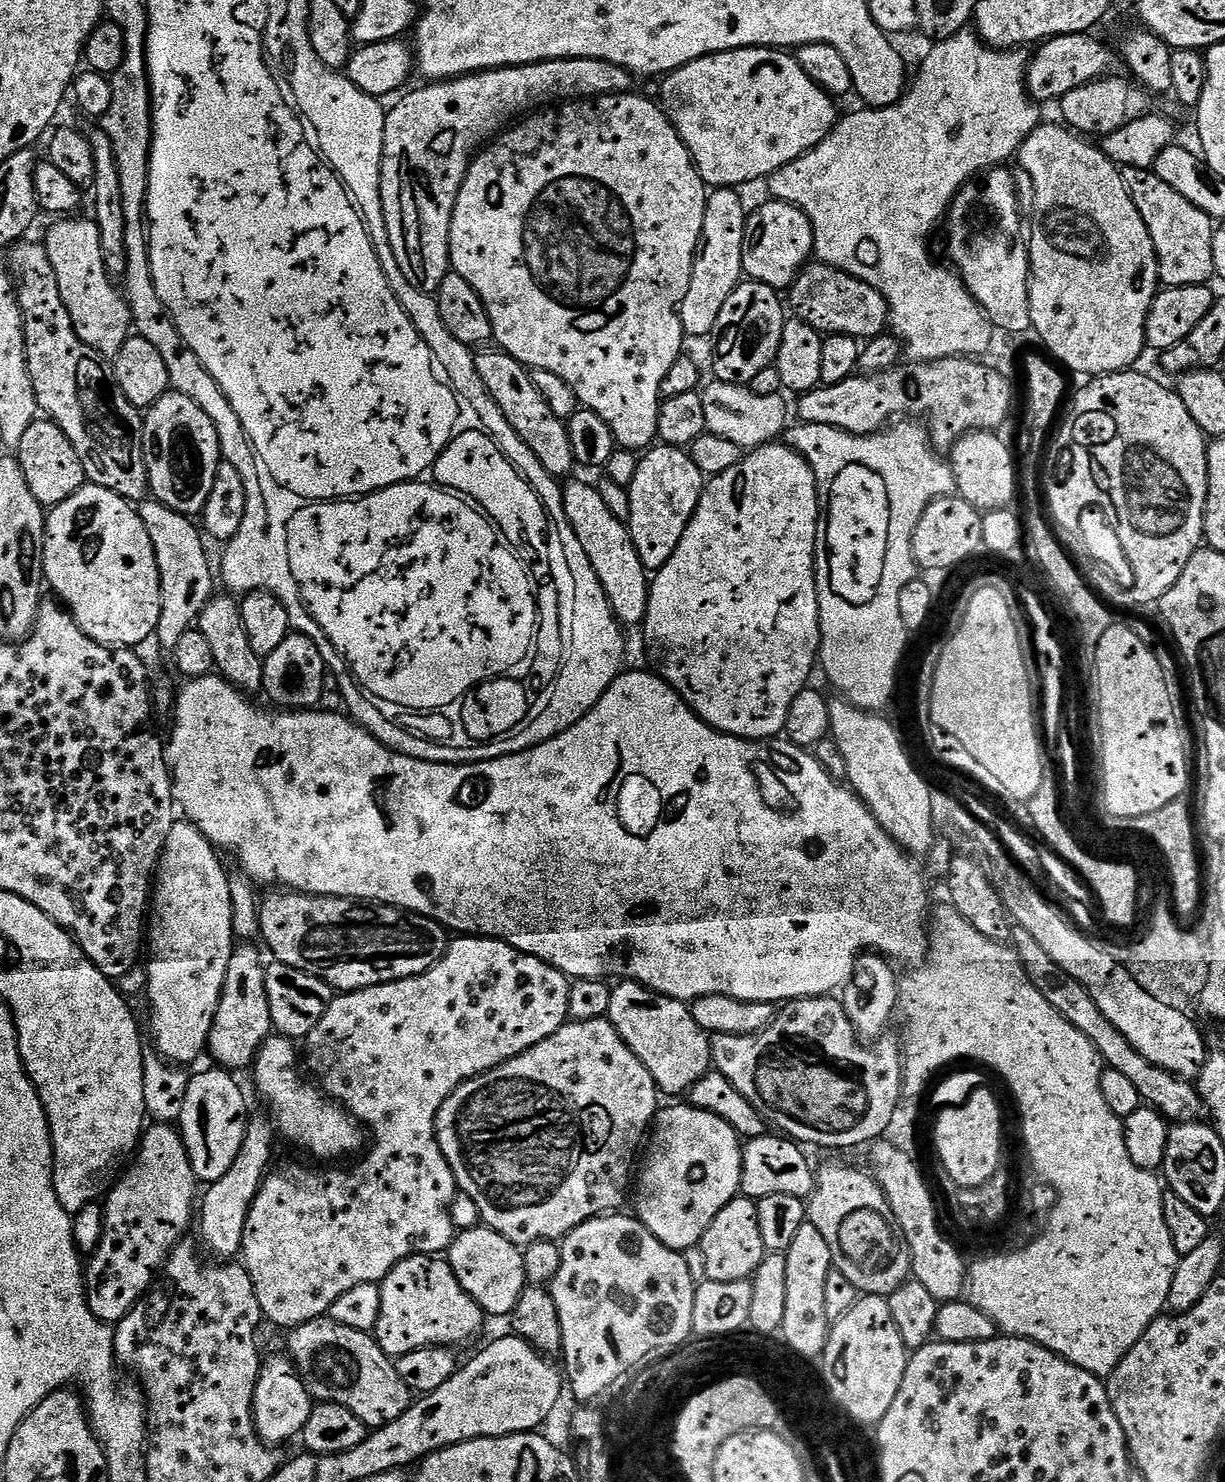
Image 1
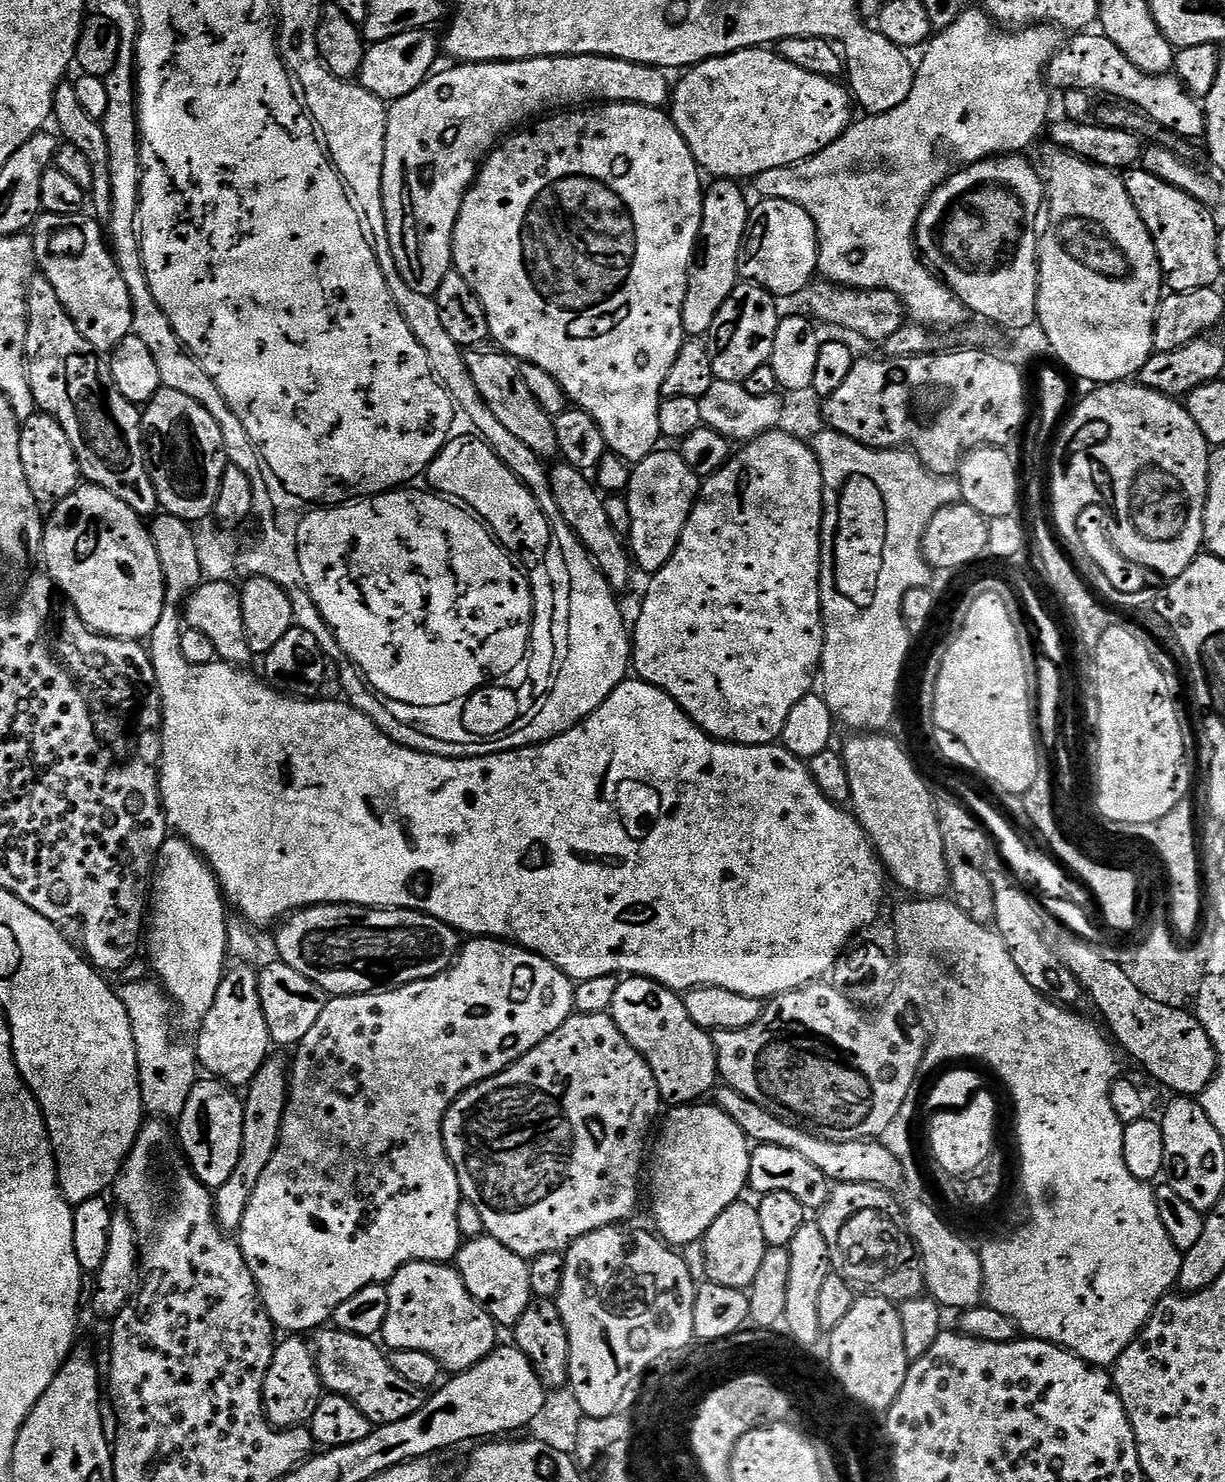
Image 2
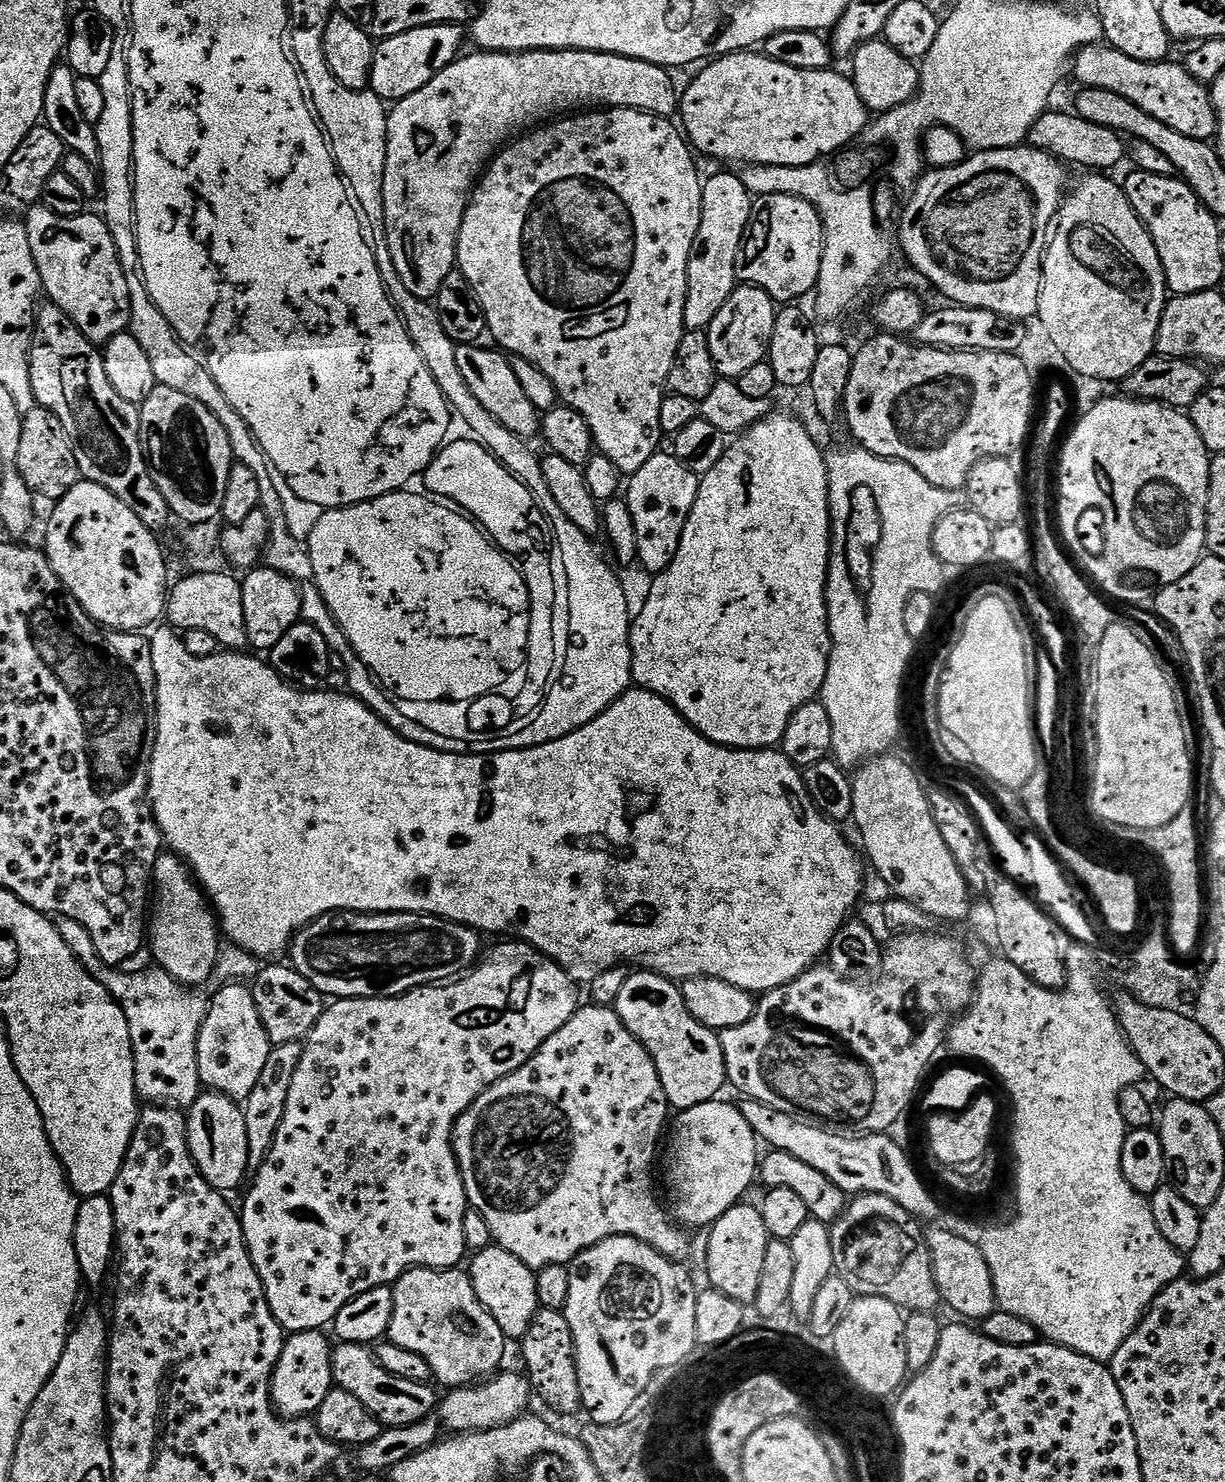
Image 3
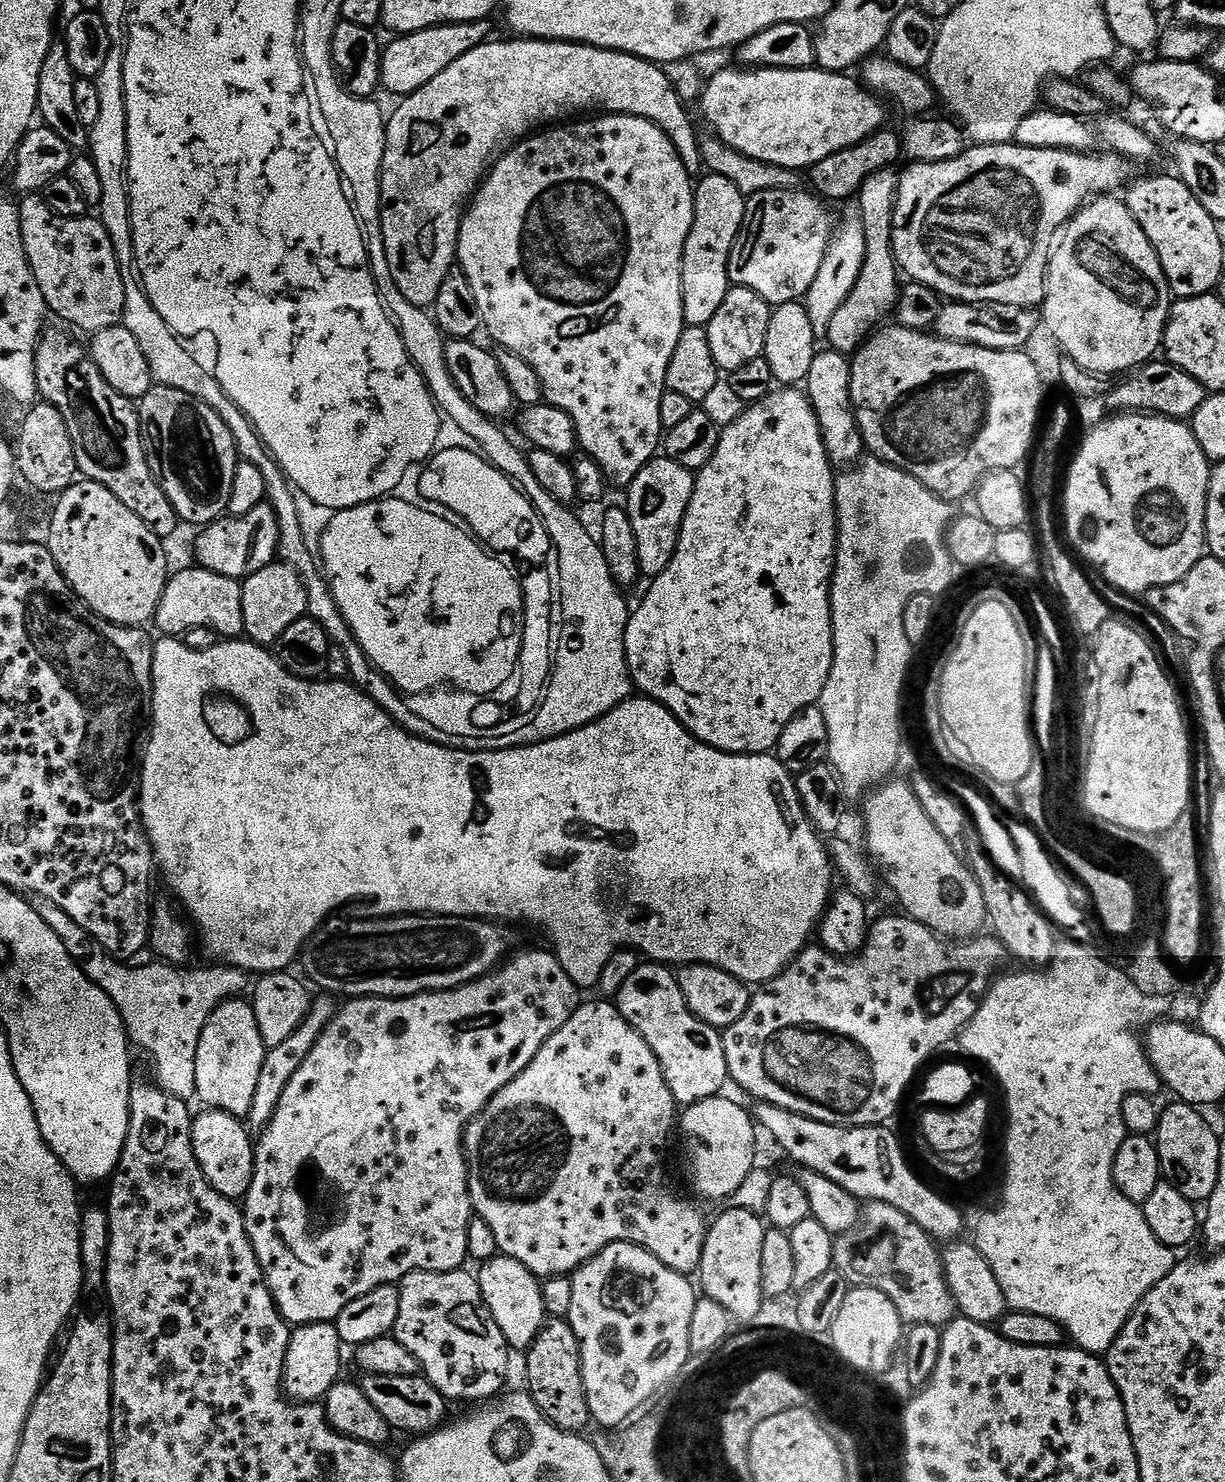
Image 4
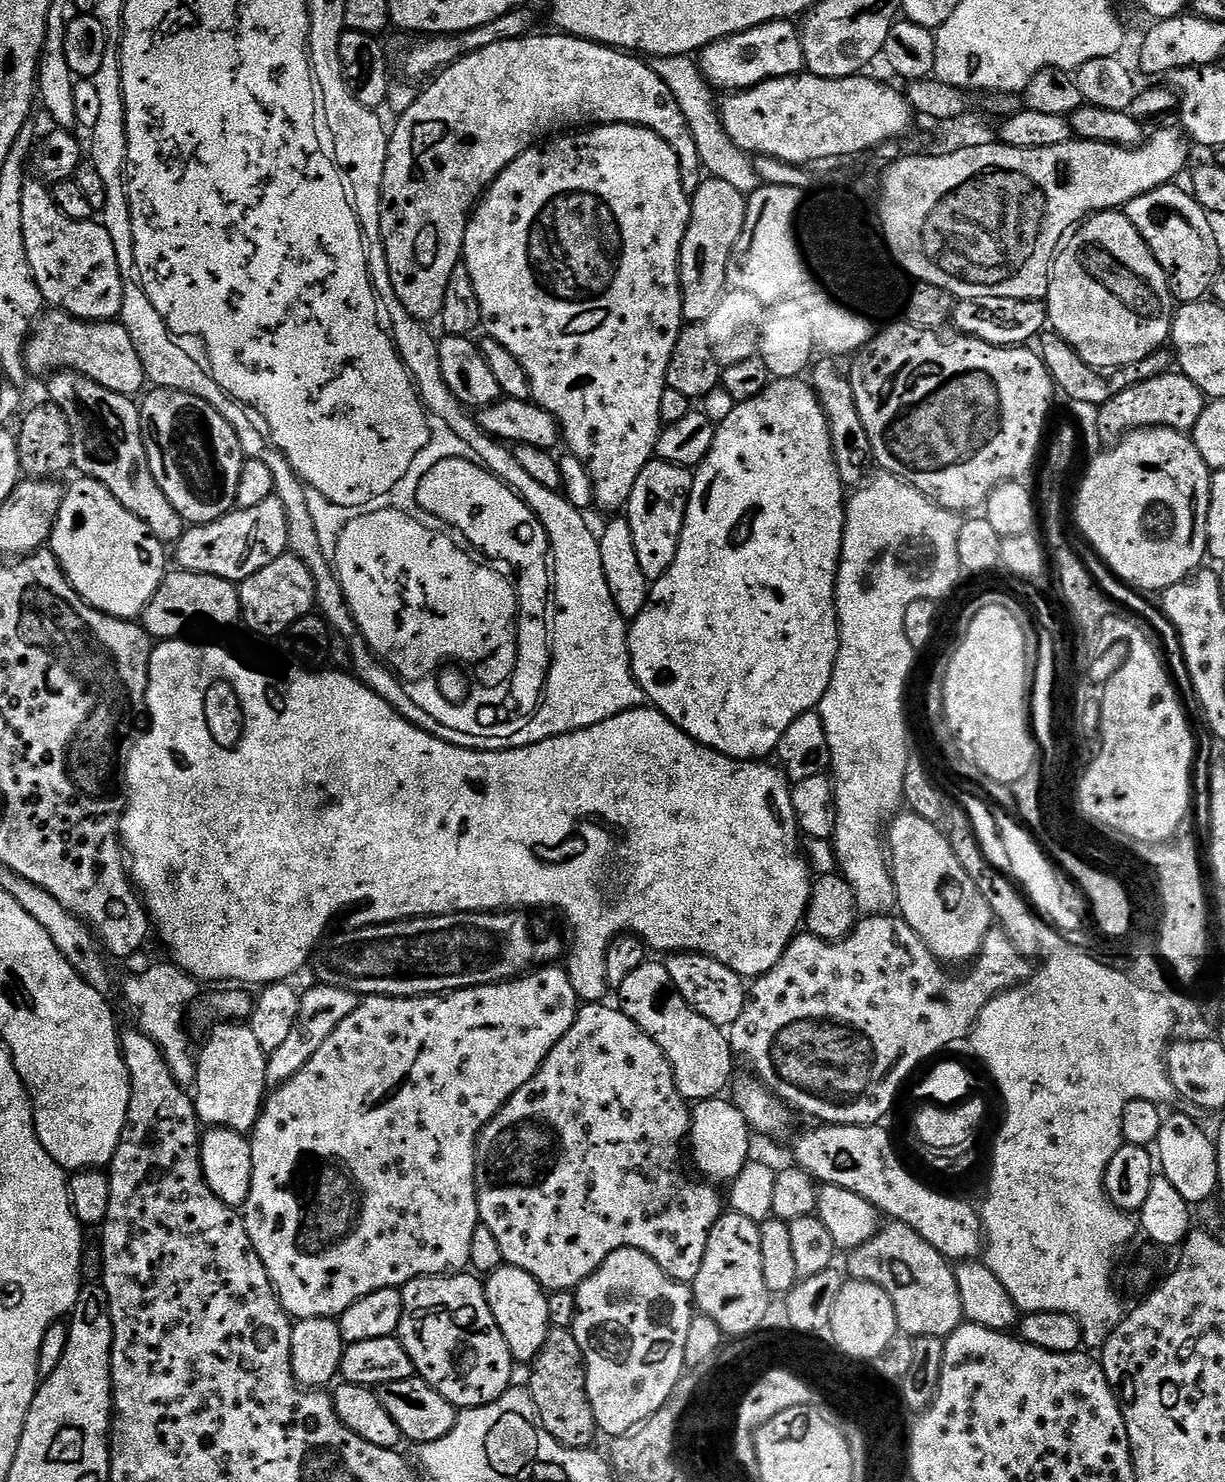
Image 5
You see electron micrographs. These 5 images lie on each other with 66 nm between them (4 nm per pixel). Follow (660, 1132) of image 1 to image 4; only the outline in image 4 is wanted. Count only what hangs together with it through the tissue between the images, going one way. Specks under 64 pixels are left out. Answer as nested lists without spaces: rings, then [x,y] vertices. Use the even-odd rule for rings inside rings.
[[[727,1095],[711,1096],[697,1104],[687,1105],[678,1120],[678,1136],[684,1139],[684,1156],[688,1159],[688,1176],[692,1179],[692,1188],[704,1200],[727,1201],[738,1190],[750,1174],[757,1167],[756,1160],[756,1132],[758,1125],[753,1113],[748,1112],[736,1100],[727,1100]]]

